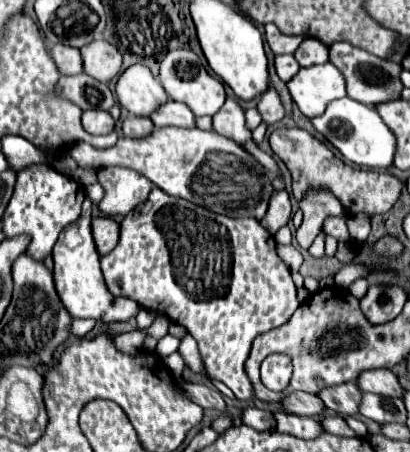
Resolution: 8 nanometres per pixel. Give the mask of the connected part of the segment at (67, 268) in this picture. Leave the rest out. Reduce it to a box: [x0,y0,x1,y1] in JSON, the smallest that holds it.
[52,199,142,323]

